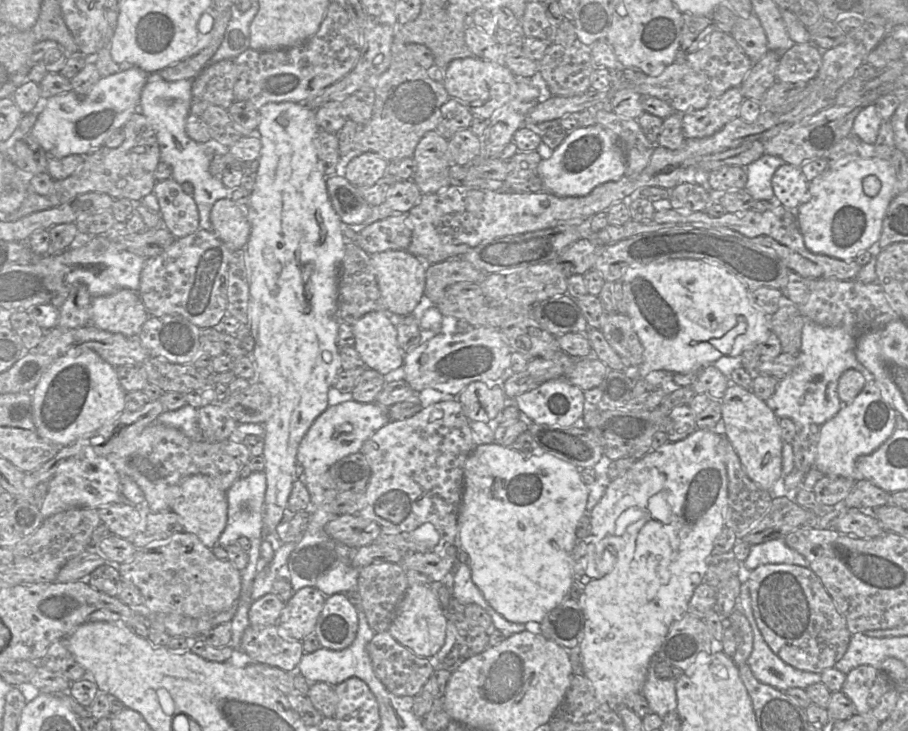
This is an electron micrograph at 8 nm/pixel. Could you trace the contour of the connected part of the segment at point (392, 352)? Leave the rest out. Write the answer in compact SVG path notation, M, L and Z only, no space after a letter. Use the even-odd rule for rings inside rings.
M386 311L368 312L351 329L362 365L382 374L386 382L386 376L403 365L405 354L397 341L393 317Z

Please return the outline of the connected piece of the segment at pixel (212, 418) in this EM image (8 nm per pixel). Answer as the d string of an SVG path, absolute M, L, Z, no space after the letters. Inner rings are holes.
M214 404L197 409L197 422L206 442L228 440L238 424L225 409Z

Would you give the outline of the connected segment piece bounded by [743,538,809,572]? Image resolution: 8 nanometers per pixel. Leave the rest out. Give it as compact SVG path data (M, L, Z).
M784 538L751 545L750 553L743 563L750 572L764 564L786 563L809 567L806 558L790 548Z

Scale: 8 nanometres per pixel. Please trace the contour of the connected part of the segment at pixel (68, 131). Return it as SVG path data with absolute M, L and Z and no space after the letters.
M137 66L119 73L101 77L87 95L69 91L48 98L31 135L54 158L72 154L87 155L103 146L106 139L117 129L124 127L133 114L139 111L141 92L148 74Z

